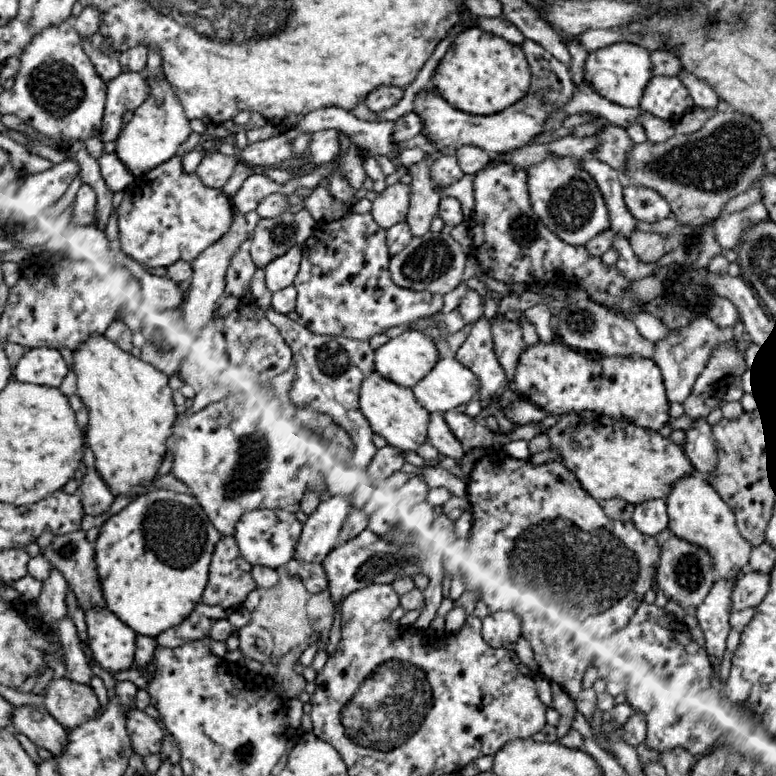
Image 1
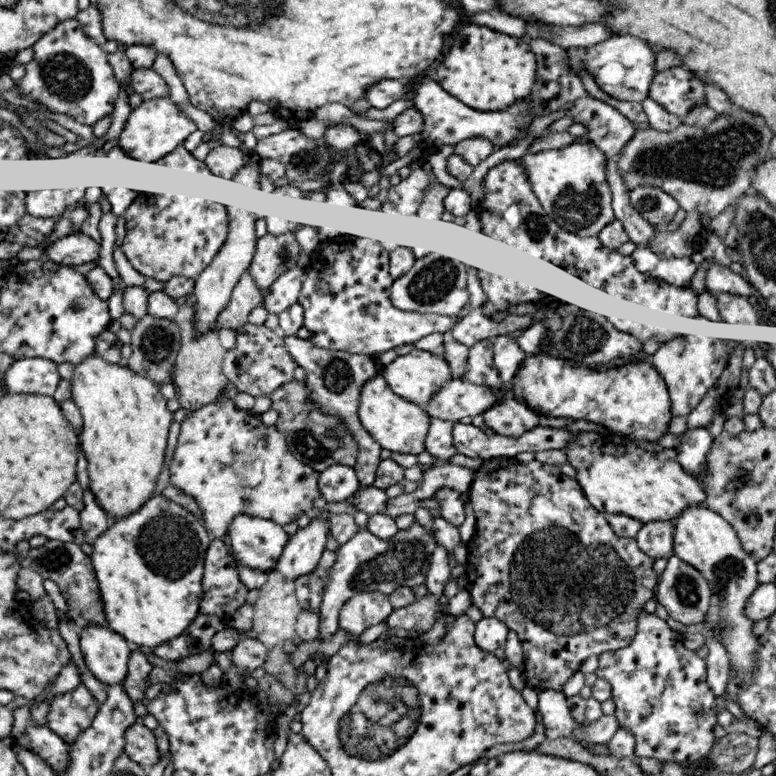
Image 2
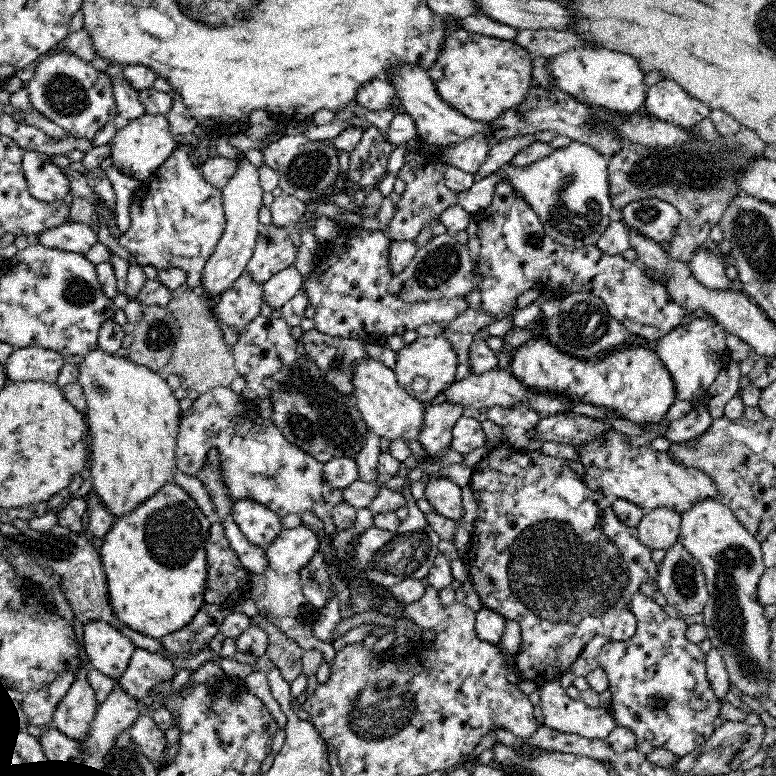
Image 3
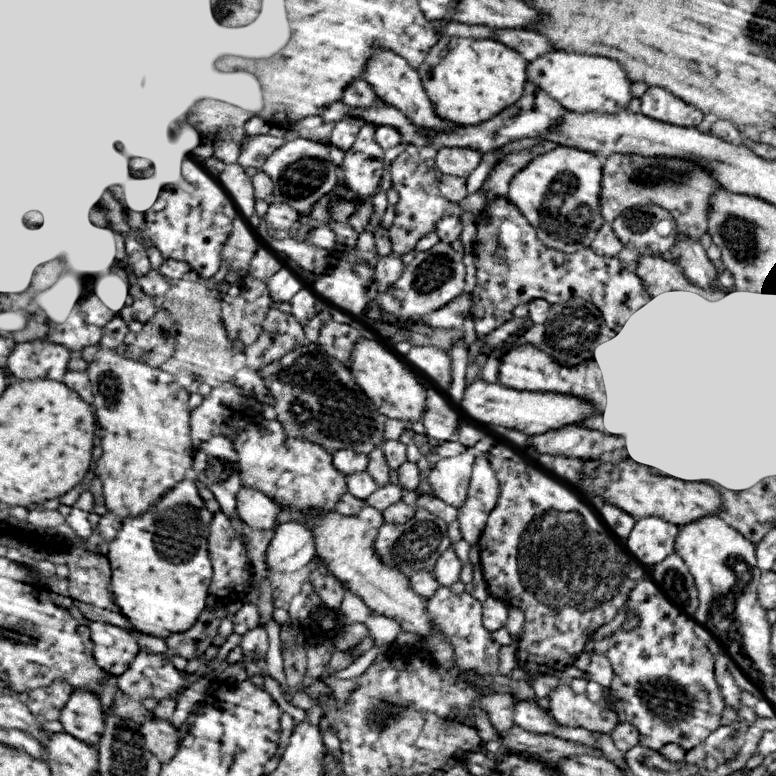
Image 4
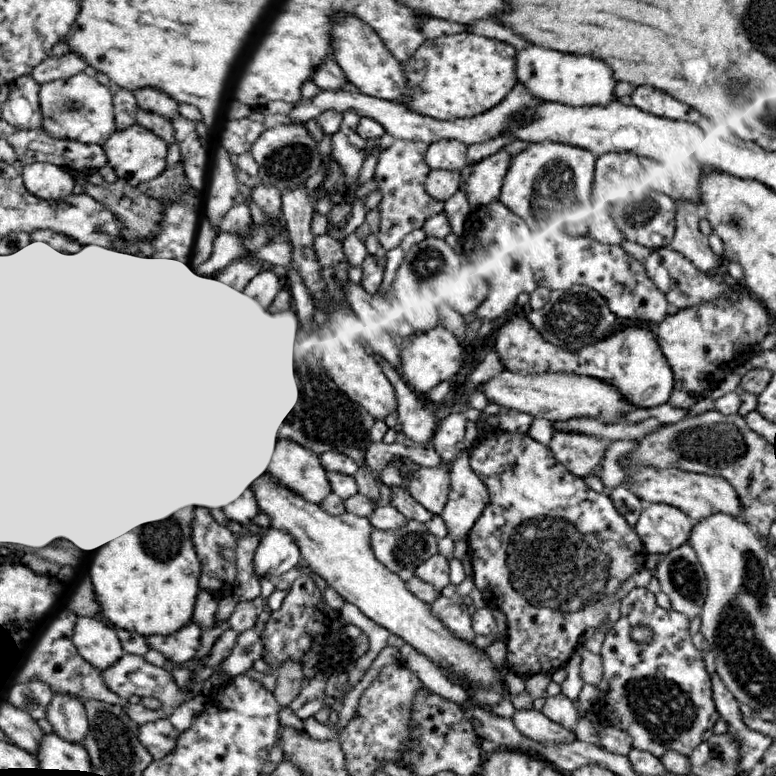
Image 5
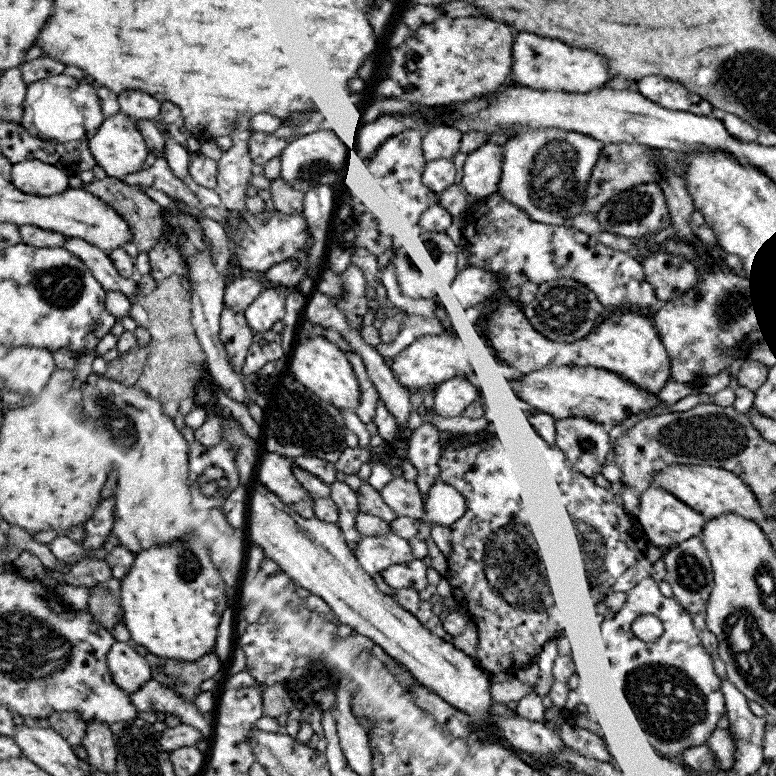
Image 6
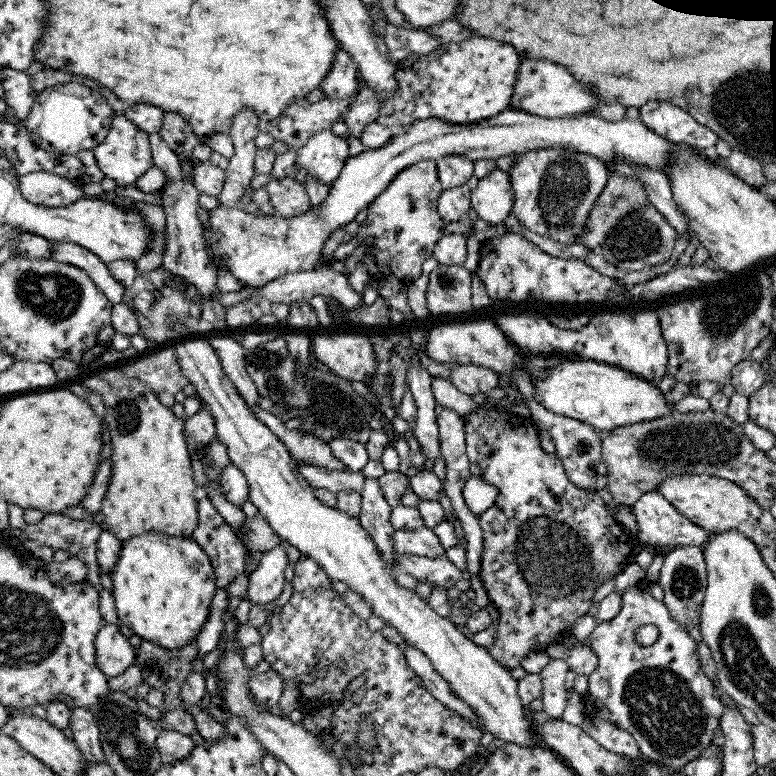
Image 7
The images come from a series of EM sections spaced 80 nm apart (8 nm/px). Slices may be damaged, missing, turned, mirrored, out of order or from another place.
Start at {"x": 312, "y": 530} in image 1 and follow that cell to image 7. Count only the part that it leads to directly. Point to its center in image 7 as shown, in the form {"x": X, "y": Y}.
{"x": 264, "y": 584}

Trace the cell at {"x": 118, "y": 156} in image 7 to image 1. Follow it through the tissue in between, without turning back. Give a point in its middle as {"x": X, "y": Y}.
{"x": 157, "y": 127}

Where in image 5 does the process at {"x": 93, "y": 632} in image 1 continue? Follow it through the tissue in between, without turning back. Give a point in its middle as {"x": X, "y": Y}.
{"x": 94, "y": 639}

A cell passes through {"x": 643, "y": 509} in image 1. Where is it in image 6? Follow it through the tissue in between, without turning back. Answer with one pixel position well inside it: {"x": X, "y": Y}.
{"x": 666, "y": 520}

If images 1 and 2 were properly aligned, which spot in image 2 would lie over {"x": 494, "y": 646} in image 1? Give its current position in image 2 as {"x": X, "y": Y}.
{"x": 486, "y": 651}

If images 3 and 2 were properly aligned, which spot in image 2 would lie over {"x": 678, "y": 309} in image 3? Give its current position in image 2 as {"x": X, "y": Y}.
{"x": 679, "y": 303}

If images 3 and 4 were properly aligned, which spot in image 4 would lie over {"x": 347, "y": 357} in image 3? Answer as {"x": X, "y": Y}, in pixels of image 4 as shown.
{"x": 357, "y": 347}

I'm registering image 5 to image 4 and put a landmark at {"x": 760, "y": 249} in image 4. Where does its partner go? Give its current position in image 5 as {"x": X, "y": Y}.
{"x": 766, "y": 240}

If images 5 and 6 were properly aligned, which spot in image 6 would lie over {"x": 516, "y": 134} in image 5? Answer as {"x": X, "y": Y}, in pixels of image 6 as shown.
{"x": 517, "y": 121}

